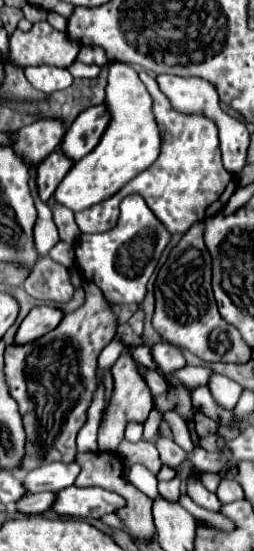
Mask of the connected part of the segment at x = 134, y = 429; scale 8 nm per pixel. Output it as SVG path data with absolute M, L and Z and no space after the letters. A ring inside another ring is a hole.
M130 422L125 429L124 438L130 442L138 442L142 439L143 424Z

